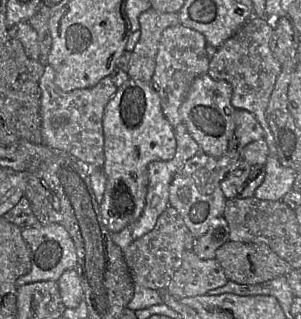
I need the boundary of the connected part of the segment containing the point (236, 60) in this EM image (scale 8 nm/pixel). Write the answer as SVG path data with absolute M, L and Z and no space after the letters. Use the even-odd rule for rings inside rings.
M252 17L230 39L218 48L210 59L208 74L214 80L225 80L232 85L231 103L237 110L251 112L264 131L264 140L269 155L277 155L273 133L267 120L267 108L276 80L281 72L281 64L270 48L273 23L267 18Z

